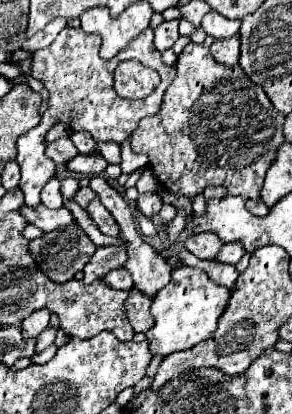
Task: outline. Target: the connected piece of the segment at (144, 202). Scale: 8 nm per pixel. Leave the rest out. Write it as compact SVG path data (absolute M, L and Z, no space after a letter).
M140 193L140 197L138 197L136 203L138 203L138 209L148 219L152 219L162 209L162 199L158 197L158 193Z

